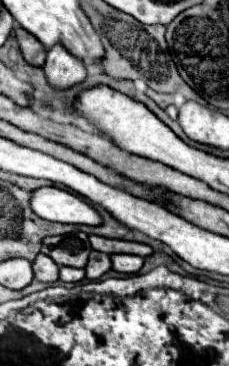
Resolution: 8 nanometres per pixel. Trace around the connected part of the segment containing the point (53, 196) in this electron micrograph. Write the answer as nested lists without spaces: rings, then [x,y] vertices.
[[[40,188],[32,192],[30,200],[32,210],[50,222],[62,222],[62,224],[88,224],[88,226],[100,226],[102,216],[98,210],[88,204],[82,196],[60,190],[60,188]]]

